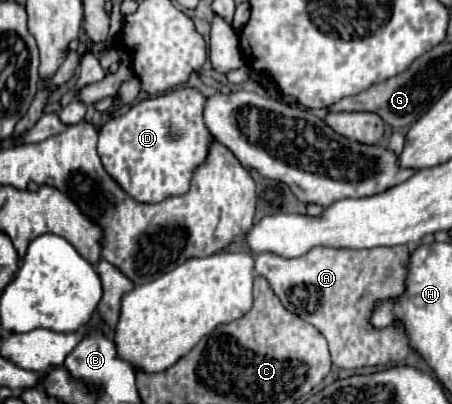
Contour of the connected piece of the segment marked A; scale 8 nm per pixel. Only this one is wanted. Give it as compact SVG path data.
M406 245L396 247L376 247L376 249L310 249L304 257L284 259L276 253L260 253L256 257L256 273L264 275L272 291L280 297L282 305L296 313L300 319L312 323L328 341L332 363L342 369L358 369L372 365L392 365L402 361L410 353L408 335L400 321L384 329L376 329L370 323L374 309L386 299L398 299L406 289L410 251Z

